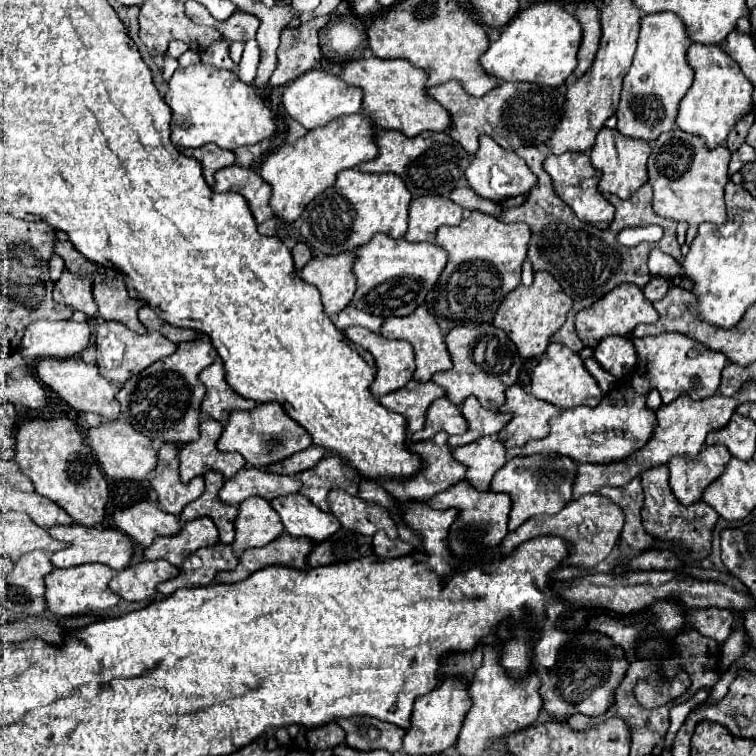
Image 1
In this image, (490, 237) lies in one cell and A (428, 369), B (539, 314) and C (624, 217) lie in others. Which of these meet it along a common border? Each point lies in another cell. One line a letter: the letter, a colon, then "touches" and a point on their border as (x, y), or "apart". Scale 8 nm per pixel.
A: touches (434, 319)
B: touches (503, 299)
C: touches (522, 223)

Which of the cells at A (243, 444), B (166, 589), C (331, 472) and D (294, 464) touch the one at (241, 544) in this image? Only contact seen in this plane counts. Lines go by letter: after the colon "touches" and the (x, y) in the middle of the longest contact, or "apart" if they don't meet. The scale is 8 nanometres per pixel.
A: apart
B: touches (233, 551)
C: apart
D: apart

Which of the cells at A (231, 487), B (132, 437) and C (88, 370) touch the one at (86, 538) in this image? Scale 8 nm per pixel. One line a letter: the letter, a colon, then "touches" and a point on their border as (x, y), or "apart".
A: apart
B: apart
C: apart

